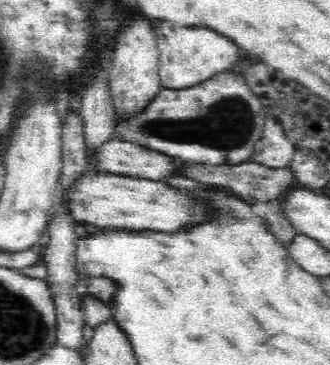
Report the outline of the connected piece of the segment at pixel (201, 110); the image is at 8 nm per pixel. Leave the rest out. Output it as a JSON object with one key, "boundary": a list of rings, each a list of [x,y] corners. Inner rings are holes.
{"boundary":[[[228,70],[187,90],[161,90],[140,115],[116,119],[113,132],[118,140],[136,143],[184,163],[238,166],[252,157],[255,143],[262,139],[265,123],[258,97],[244,83],[244,77]]]}

